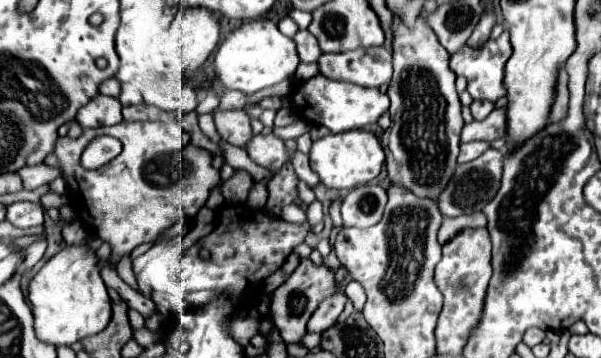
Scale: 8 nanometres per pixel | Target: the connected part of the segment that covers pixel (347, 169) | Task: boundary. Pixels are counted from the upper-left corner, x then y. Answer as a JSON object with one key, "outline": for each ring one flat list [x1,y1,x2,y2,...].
{"outline":[[349,130,349,132,329,134,325,138,319,138,317,142,313,142,309,156,311,156,311,170,319,176,321,184,337,190,341,188,351,190,363,186,373,178,377,178,385,166,385,152,379,138,365,130]]}

